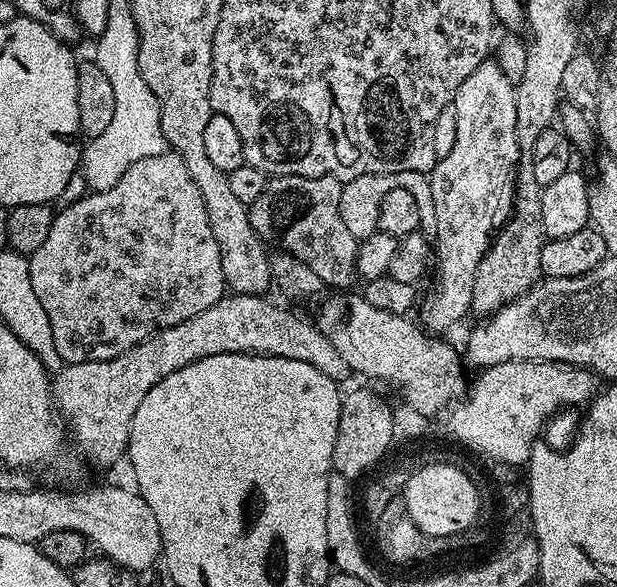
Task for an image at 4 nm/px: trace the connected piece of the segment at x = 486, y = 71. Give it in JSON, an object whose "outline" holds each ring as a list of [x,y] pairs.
{"outline":[[[487,59],[480,63],[480,67],[476,67],[476,71],[472,71],[472,75],[468,75],[468,79],[464,79],[464,83],[460,83],[460,87],[456,91],[452,102],[452,108],[456,115],[456,144],[452,147],[452,151],[448,155],[444,155],[435,160],[433,169],[430,170],[428,176],[430,186],[432,187],[432,207],[436,211],[436,227],[432,231],[433,240],[436,242],[436,269],[438,265],[438,290],[435,291],[434,297],[430,297],[422,305],[422,318],[420,324],[423,329],[434,335],[446,335],[446,332],[461,319],[465,313],[471,312],[470,304],[472,303],[472,283],[476,279],[476,267],[480,267],[480,259],[484,259],[486,252],[490,250],[490,243],[494,240],[495,233],[502,228],[510,219],[510,210],[514,208],[514,183],[518,175],[518,140],[516,139],[516,91],[514,90],[515,82],[508,79],[508,75],[504,75],[504,71],[500,71],[497,60]]]}

